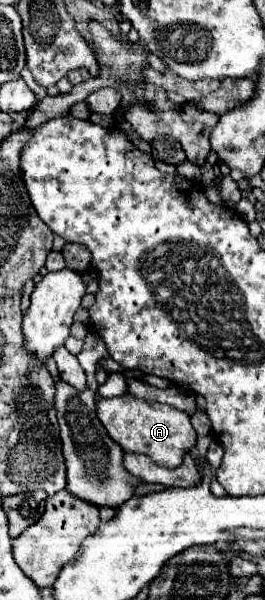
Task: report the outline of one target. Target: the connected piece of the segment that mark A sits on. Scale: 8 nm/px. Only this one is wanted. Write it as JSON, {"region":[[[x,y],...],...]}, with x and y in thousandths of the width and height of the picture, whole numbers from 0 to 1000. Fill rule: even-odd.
{"region":[[[472,652],[449,662],[374,662],[366,658],[366,695],[404,715],[411,728],[472,752],[472,755],[547,755],[608,778],[668,778],[691,768],[691,758],[736,742],[736,715],[721,712],[713,692],[698,685],[653,682],[638,675],[592,668],[547,668],[502,662]]]}

